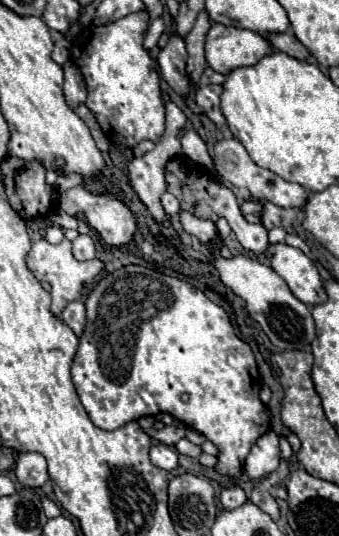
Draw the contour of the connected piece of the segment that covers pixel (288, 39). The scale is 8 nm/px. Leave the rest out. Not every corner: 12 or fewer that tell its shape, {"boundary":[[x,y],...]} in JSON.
{"boundary":[[290,30],[272,34],[268,40],[276,50],[306,60],[310,52]]}

